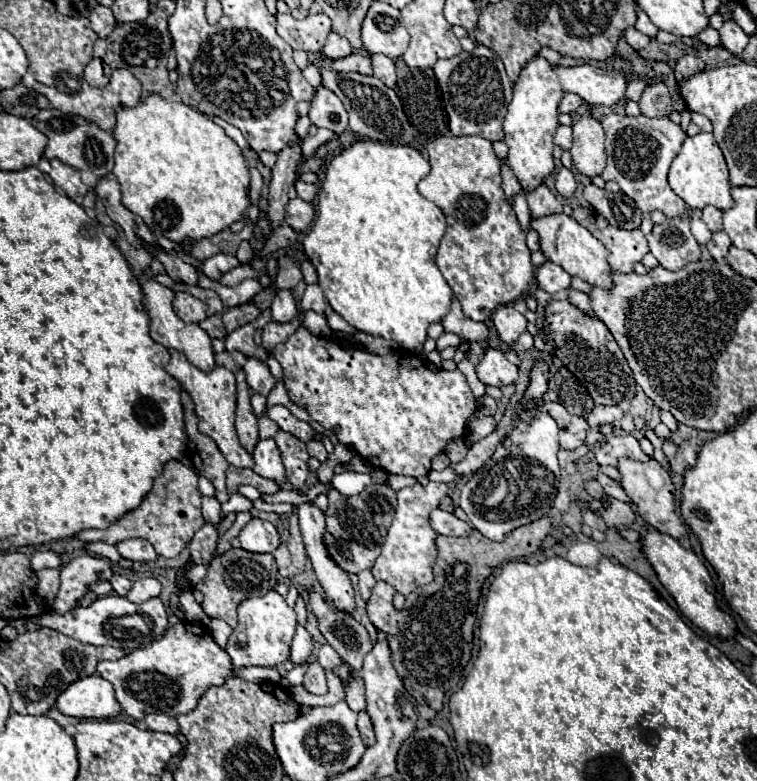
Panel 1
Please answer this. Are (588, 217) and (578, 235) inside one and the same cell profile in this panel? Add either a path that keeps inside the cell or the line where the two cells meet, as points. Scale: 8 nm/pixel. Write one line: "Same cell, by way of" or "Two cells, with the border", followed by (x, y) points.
Two cells, with the border (572, 216), (578, 224), (589, 230), (590, 234), (598, 238), (609, 250), (608, 262), (614, 272)

